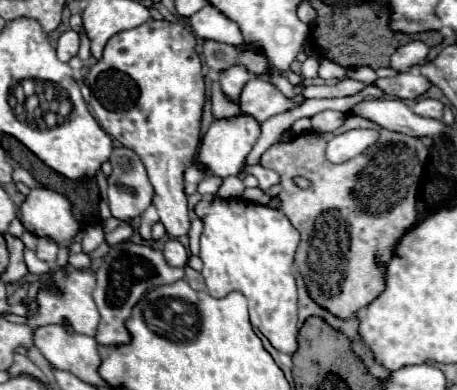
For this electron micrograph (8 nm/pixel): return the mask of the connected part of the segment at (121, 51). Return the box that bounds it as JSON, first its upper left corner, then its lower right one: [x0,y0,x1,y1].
[86,20,204,238]

